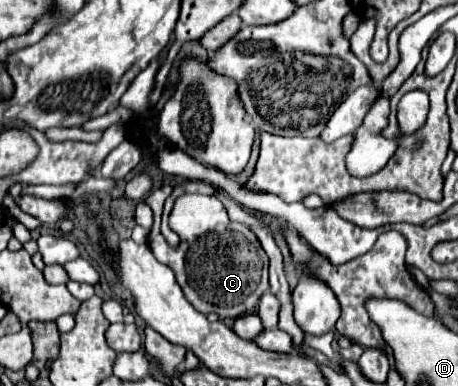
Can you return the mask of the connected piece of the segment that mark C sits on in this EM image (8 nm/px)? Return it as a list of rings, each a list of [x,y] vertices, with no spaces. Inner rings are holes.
[[[171,185],[153,189],[145,203],[153,209],[153,231],[149,235],[149,245],[157,261],[169,265],[175,271],[177,283],[181,285],[187,301],[197,309],[207,313],[217,313],[221,319],[239,317],[251,313],[259,297],[269,289],[267,269],[269,257],[263,251],[255,233],[243,225],[229,219],[227,211],[221,209],[223,203],[213,195],[181,195],[169,215],[169,227],[181,237],[177,249],[167,247],[163,235],[159,233],[163,203],[171,193]],[[197,241],[197,243],[195,243]],[[255,261],[255,269],[253,269]]]

